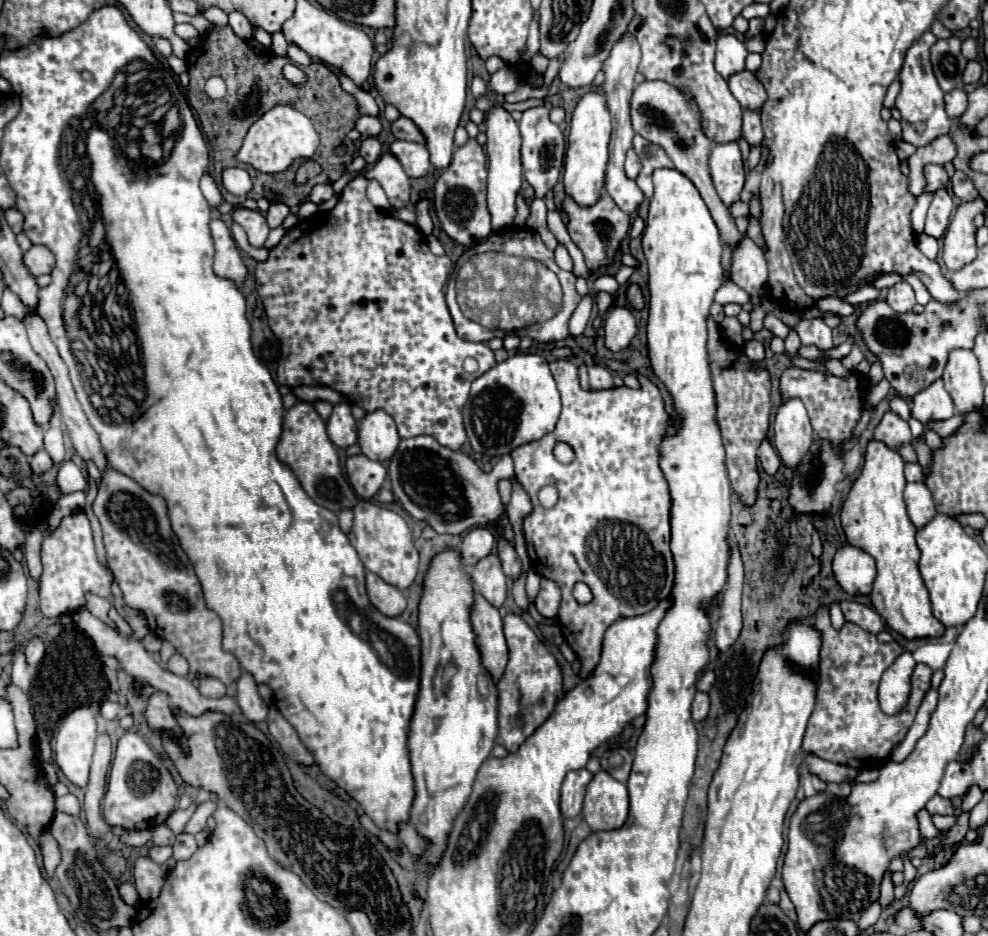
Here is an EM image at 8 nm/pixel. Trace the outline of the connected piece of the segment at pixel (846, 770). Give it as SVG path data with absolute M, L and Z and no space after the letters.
M806 755L804 757L804 765L808 767L808 771L816 777L820 777L826 783L842 783L842 781L850 781L858 771L848 767L848 765L838 765L838 763L830 763L824 761L816 755Z

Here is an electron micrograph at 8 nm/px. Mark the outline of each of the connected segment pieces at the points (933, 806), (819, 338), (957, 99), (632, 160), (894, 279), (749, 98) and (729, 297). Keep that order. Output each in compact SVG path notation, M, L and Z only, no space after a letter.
M934 795L934 797L928 801L926 809L930 811L930 815L934 815L934 813L942 813L942 815L954 815L952 803L950 803L950 801L944 801L944 797L940 797L940 795Z
M822 317L814 319L800 319L792 331L800 337L804 345L816 345L820 349L830 349L832 347L832 329L826 325Z
M952 89L944 95L944 103L946 103L946 113L950 117L958 117L960 113L964 113L968 101L966 101L966 91L962 89Z
M630 149L628 155L626 155L626 173L628 173L628 177L636 179L638 171L640 171L640 159L638 159L638 155L634 153L634 149Z
M890 273L890 275L880 275L880 277L876 277L870 285L874 285L876 289L888 289L888 287L892 287L894 283L898 283L902 277L900 275L896 275L896 273Z
M744 71L744 73L736 73L736 77L730 77L728 81L732 95L740 101L742 109L748 111L760 111L766 103L766 89L762 87L762 83L756 79L754 73Z
M726 271L726 273L724 273L724 281L722 281L722 285L718 287L718 291L716 291L716 303L720 303L720 305L726 305L726 303L744 305L744 303L748 303L748 301L750 301L748 293L742 291L742 289L730 279L730 273Z

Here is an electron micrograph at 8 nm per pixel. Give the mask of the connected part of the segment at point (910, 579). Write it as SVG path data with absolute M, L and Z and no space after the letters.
M872 439L866 447L864 467L842 505L842 529L850 545L864 549L876 559L878 575L874 579L870 601L890 629L908 639L940 637L944 633L944 625L932 617L928 591L918 573L920 549L914 541L916 527L912 525L902 499L904 485L904 459L900 453L886 443Z

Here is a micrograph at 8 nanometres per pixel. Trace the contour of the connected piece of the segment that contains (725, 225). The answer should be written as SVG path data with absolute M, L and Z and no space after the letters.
M644 81L634 89L630 111L632 111L634 131L652 143L658 143L668 153L674 167L696 185L696 189L700 191L700 195L704 197L708 209L712 213L716 227L720 229L722 243L736 249L742 235L734 225L734 217L730 215L730 209L724 207L724 203L720 201L720 197L712 185L712 177L710 177L710 169L708 169L708 155L710 155L712 143L704 137L704 133L700 133L700 115L698 115L696 105L688 103L686 97L676 87L672 87L664 81Z

